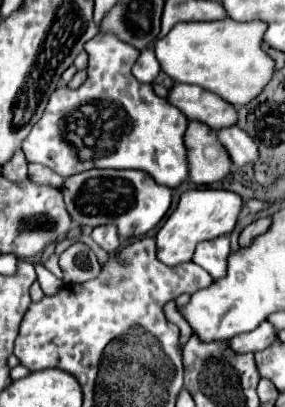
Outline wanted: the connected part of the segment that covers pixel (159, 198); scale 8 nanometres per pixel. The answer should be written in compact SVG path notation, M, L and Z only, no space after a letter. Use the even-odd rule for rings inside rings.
M86 170L82 174L68 176L64 180L62 194L66 210L76 224L90 228L114 224L122 238L144 236L146 230L152 230L162 220L172 202L172 190L158 186L140 170Z

